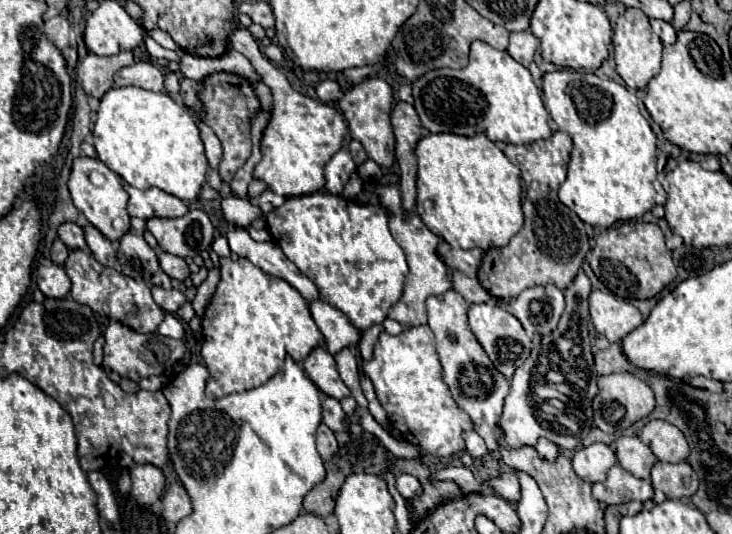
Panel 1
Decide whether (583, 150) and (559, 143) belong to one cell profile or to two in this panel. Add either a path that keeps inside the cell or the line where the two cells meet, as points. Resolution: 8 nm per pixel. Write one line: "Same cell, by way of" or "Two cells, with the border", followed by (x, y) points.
Two cells, with the border (559, 131), (568, 134), (573, 142), (567, 176), (558, 190), (560, 200)

